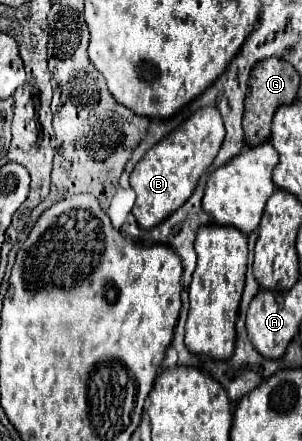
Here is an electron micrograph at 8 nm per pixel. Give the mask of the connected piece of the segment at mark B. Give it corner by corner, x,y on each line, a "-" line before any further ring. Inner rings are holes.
203,107
145,153
145,157
135,165
129,180
133,191
137,193
132,213
141,229
153,229
191,197
199,177
217,157
223,137
225,127
221,113
217,113
213,107

